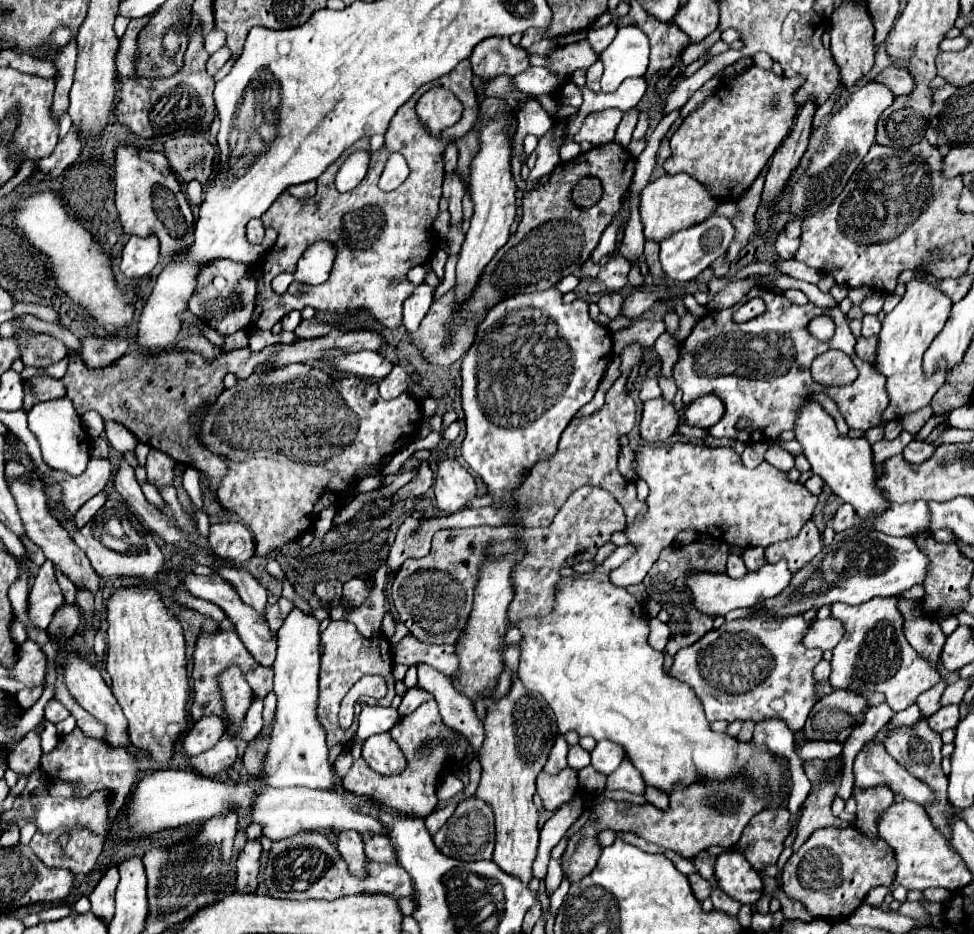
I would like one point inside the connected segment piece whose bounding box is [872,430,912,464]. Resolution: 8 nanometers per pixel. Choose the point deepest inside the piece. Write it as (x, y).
(882, 451)

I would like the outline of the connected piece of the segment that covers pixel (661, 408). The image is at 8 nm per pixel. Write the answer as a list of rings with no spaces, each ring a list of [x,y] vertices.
[[[664,398],[644,402],[644,412],[640,420],[640,436],[646,442],[664,442],[680,426],[680,416],[676,408]]]

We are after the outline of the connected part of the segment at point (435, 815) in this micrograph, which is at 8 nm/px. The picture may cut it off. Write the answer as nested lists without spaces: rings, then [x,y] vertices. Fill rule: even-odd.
[[[452,802],[452,804],[444,806],[444,808],[438,808],[438,810],[434,810],[434,812],[426,818],[426,828],[428,828],[430,836],[434,836],[434,834],[438,832],[438,828],[448,820],[448,816],[454,812],[456,804],[458,804],[458,802]]]

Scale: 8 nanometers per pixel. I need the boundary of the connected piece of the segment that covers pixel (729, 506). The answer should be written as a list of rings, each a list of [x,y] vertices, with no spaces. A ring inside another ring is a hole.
[[[674,442],[674,444],[668,446],[668,448],[666,448],[666,446],[656,446],[656,448],[652,448],[650,444],[644,444],[644,446],[638,446],[636,452],[634,452],[634,472],[636,472],[638,478],[642,478],[642,480],[650,486],[650,496],[646,498],[646,504],[648,504],[646,518],[638,520],[638,524],[626,528],[626,534],[628,534],[630,542],[636,544],[636,548],[638,548],[636,556],[632,556],[626,564],[622,564],[620,568],[616,568],[616,570],[610,572],[610,582],[612,582],[614,586],[620,586],[620,588],[628,588],[628,586],[632,586],[632,584],[640,584],[640,582],[644,580],[646,572],[650,570],[652,562],[658,560],[658,554],[660,554],[666,546],[672,544],[674,536],[676,536],[680,530],[690,528],[690,530],[694,530],[694,532],[710,534],[710,536],[714,536],[714,538],[718,538],[718,540],[724,540],[724,542],[728,542],[728,544],[736,544],[736,546],[744,546],[744,548],[748,548],[748,546],[762,546],[762,548],[766,548],[766,546],[770,546],[770,544],[774,544],[774,542],[778,542],[778,540],[786,540],[786,538],[796,536],[798,530],[804,526],[804,522],[812,518],[814,506],[816,506],[816,502],[818,502],[818,498],[816,498],[812,492],[808,492],[802,484],[788,482],[788,480],[786,480],[786,474],[784,474],[782,470],[776,470],[776,468],[770,466],[768,462],[762,462],[762,464],[760,464],[758,468],[754,468],[754,470],[746,468],[746,466],[742,464],[740,456],[738,456],[734,450],[730,450],[730,448],[708,448],[708,446],[700,446],[700,444],[692,444],[692,442]]]

